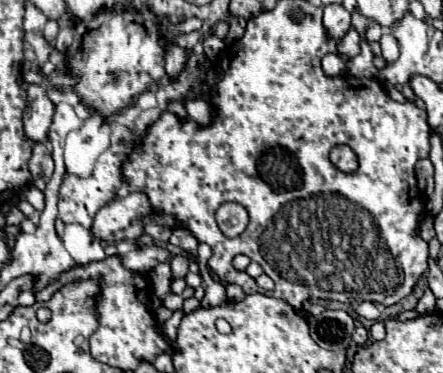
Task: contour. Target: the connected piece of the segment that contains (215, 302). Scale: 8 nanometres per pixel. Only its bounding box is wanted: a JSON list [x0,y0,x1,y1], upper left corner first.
[201,275,227,309]

